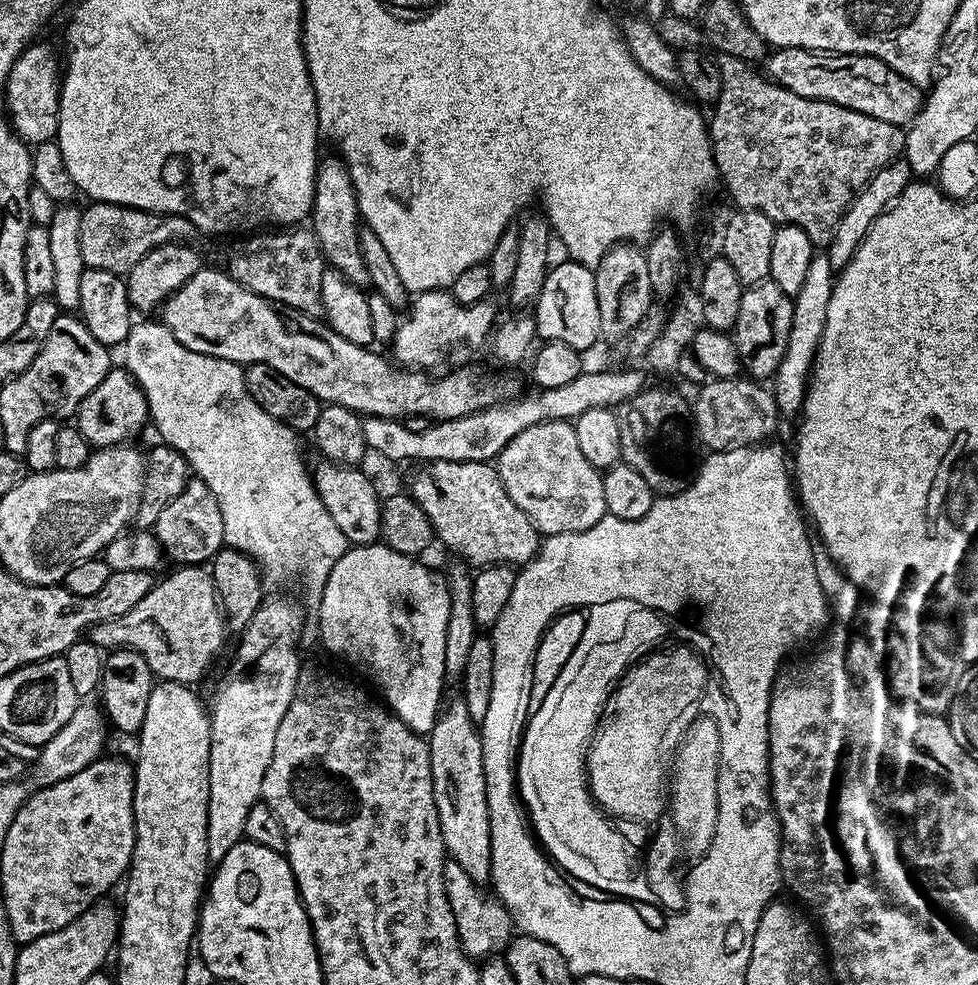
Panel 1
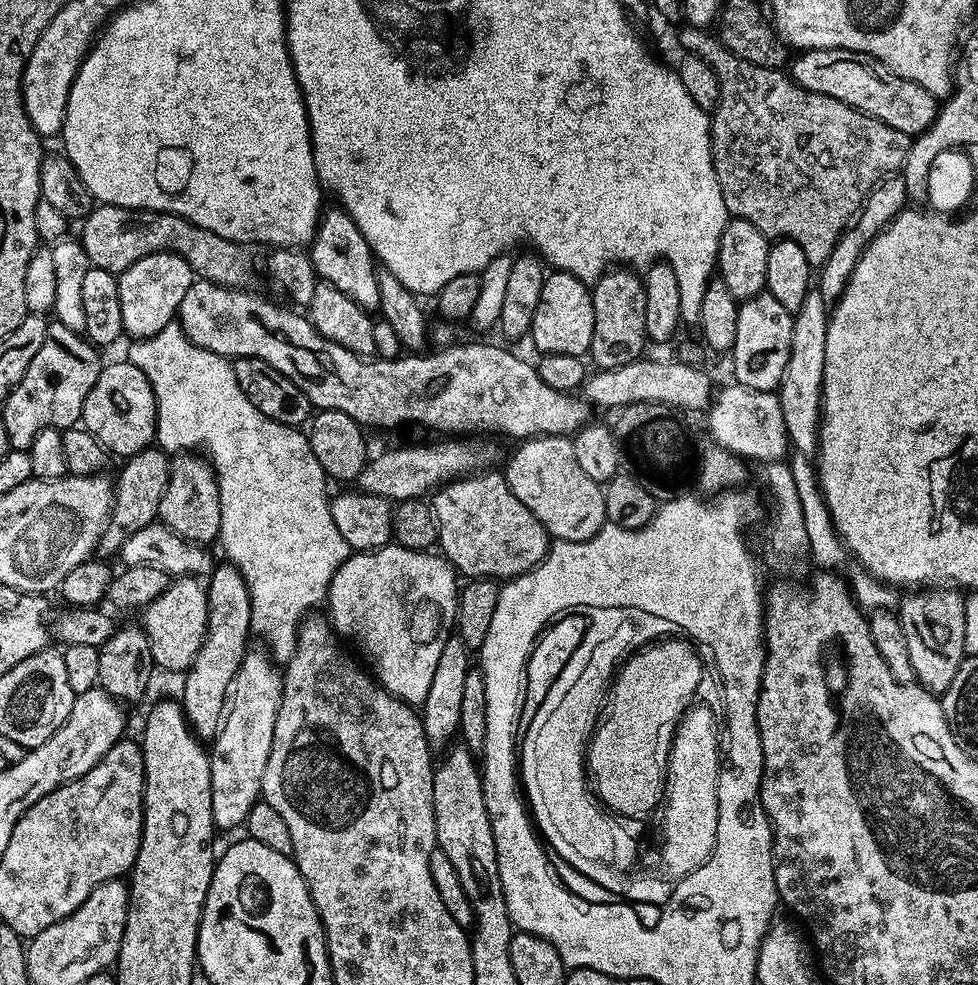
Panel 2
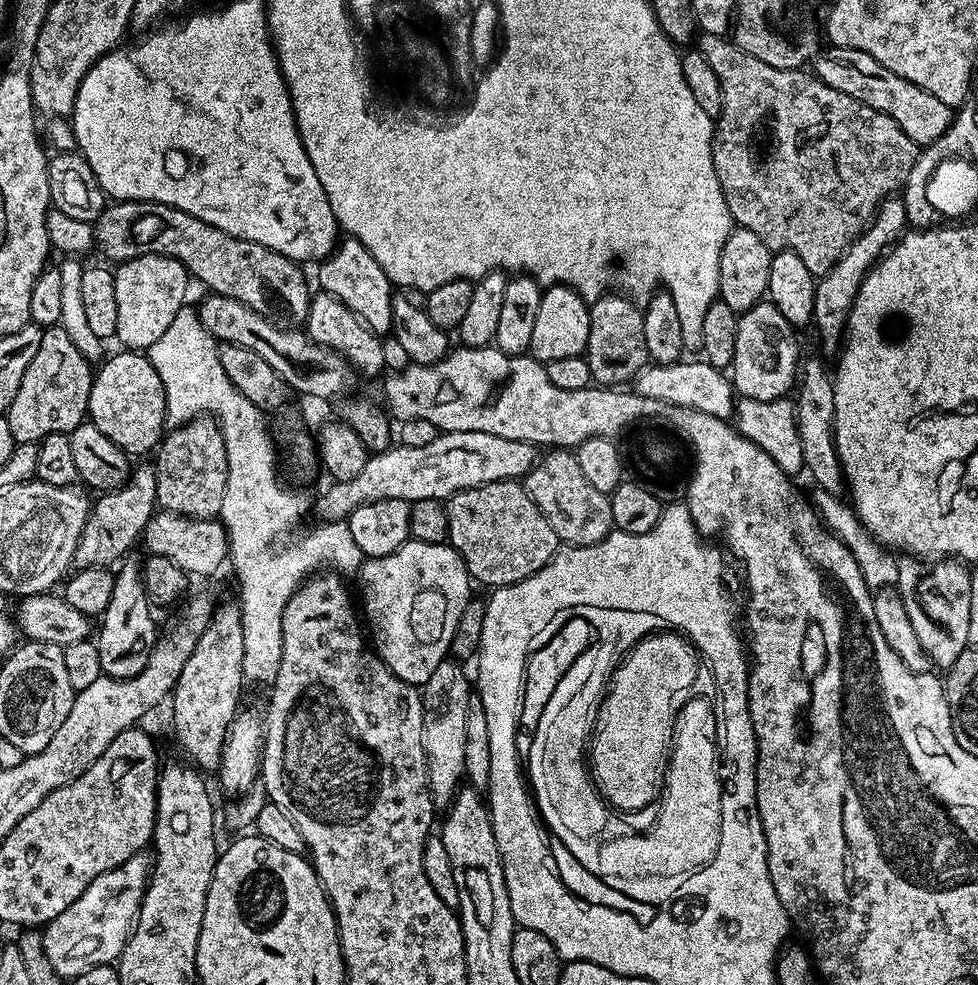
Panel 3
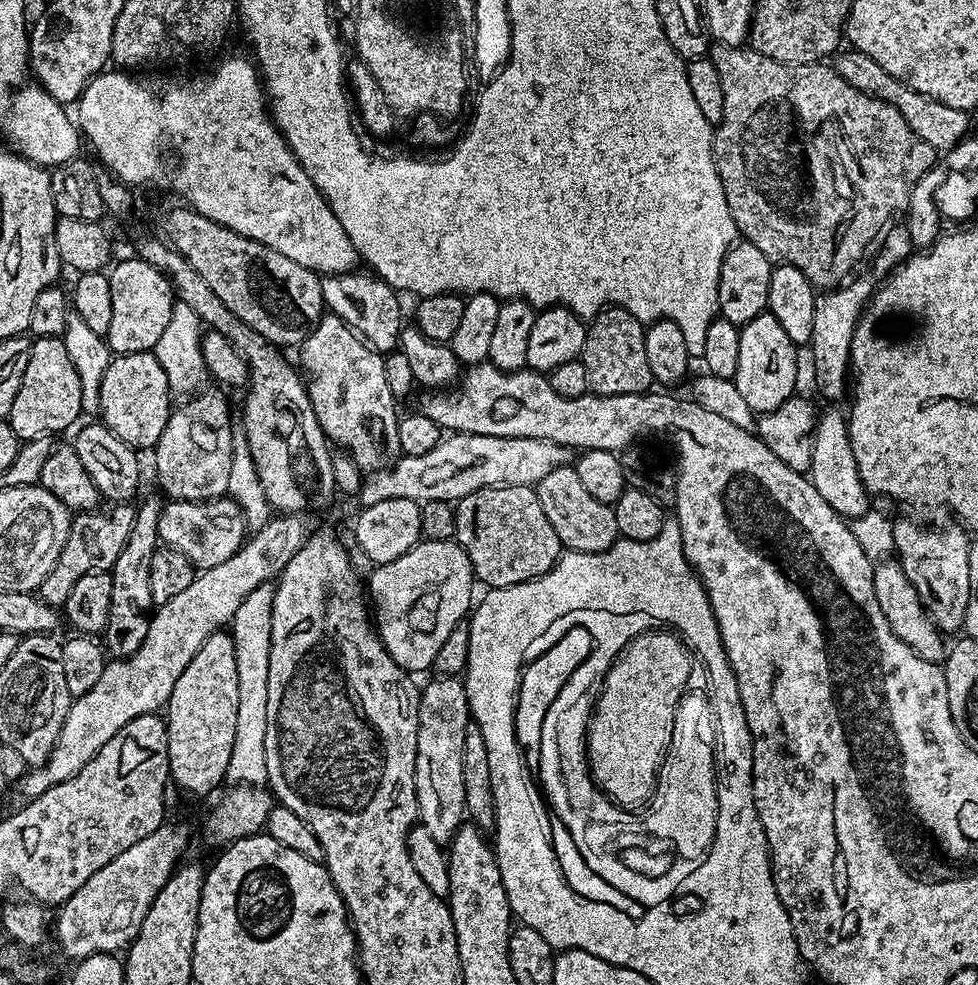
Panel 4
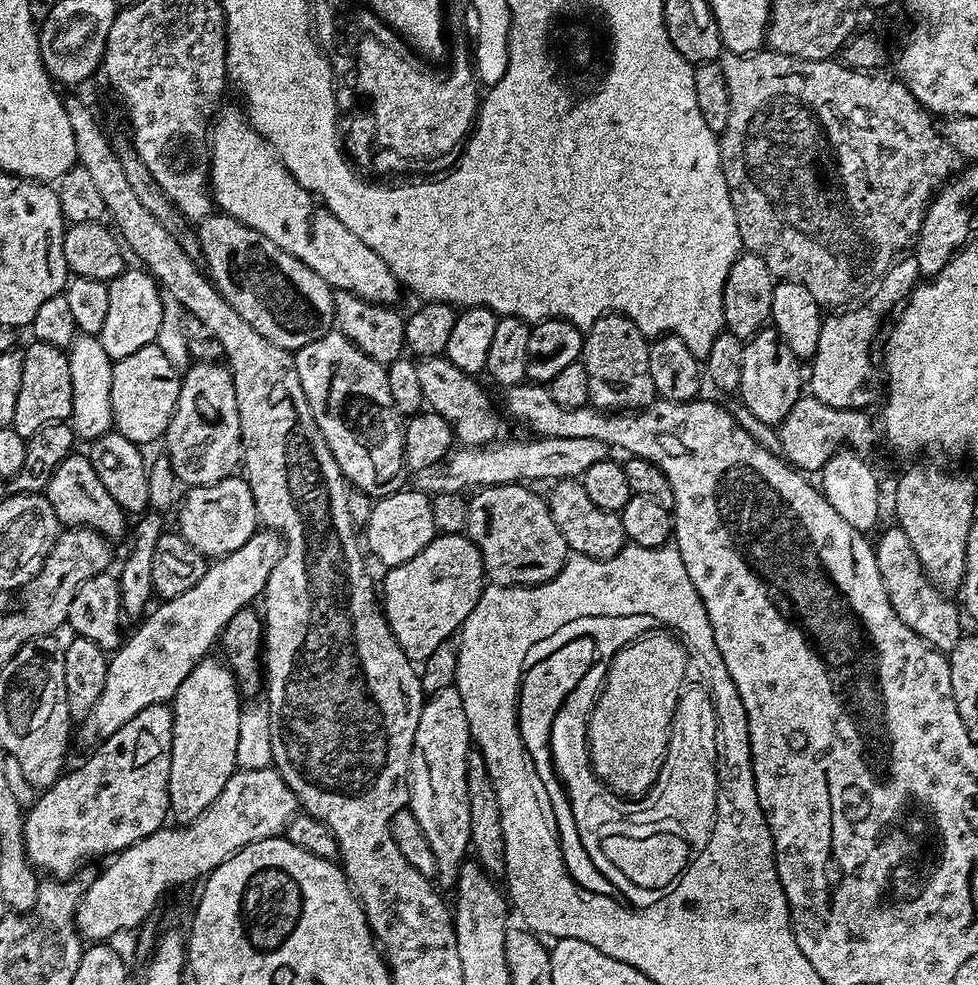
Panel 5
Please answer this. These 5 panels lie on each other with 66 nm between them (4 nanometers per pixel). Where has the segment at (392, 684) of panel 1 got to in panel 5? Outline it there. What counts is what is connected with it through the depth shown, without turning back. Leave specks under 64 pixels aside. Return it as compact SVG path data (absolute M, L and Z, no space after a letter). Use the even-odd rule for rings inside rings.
M438 534L410 562L402 562L402 566L389 568L383 574L384 617L394 638L413 662L423 662L444 641L451 641L459 633L486 587L480 551L464 534Z

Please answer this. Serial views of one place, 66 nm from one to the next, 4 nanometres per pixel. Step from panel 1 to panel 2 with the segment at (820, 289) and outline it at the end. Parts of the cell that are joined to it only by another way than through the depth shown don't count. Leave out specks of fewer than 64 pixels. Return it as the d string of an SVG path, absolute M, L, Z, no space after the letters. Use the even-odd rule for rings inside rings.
M809 290L806 302L792 317L792 345L790 358L786 361L786 370L782 374L782 382L778 389L782 406L782 422L786 422L786 430L791 447L796 452L815 457L818 452L820 438L820 417L824 403L824 371L826 370L826 330L830 306L825 303L818 290Z

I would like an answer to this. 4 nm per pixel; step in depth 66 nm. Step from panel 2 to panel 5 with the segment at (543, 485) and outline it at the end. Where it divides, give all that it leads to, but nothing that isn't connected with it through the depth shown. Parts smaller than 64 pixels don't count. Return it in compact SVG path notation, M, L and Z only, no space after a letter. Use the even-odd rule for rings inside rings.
M579 479L557 480L551 488L552 493L547 493L546 499L554 526L562 530L562 538L566 538L569 549L575 555L605 560L614 558L626 547L628 535L626 530L622 530L620 513L607 512L602 510L602 506L594 506L594 502L590 502L590 494L586 494Z

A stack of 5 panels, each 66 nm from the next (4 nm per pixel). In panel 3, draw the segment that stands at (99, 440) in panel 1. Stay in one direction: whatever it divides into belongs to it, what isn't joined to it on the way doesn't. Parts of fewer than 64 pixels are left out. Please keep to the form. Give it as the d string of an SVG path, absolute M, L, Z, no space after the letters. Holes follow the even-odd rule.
M120 350L117 356L110 356L99 365L101 368L95 369L87 419L129 457L144 456L148 451L149 455L166 432L166 394L162 378L158 378L158 370L154 370L143 351Z

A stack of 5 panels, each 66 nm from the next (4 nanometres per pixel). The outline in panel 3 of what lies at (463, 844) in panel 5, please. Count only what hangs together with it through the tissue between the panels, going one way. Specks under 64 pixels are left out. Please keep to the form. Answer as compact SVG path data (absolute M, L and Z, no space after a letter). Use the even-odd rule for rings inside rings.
M445 658L430 674L430 678L422 686L424 702L424 721L422 722L422 750L428 771L428 792L432 795L432 803L437 809L447 809L456 796L464 780L464 749L466 743L466 714L470 710L470 698L474 694L470 676L464 673L465 665L452 658Z

